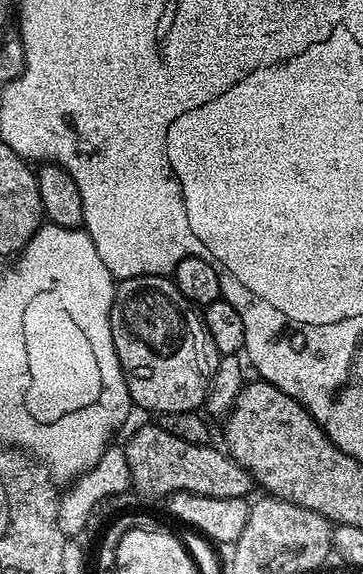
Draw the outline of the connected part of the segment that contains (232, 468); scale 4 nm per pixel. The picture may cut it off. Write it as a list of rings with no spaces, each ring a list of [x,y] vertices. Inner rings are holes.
[[[157,425],[157,427],[141,427],[133,436],[129,439],[129,444],[124,444],[123,450],[126,455],[126,461],[129,463],[130,473],[132,475],[132,482],[139,485],[145,491],[150,491],[153,495],[162,495],[162,497],[168,497],[175,494],[176,491],[186,491],[187,493],[199,493],[203,497],[239,497],[240,499],[246,498],[250,493],[249,490],[254,490],[255,480],[252,475],[249,474],[249,470],[243,465],[239,465],[239,461],[235,461],[233,456],[226,453],[220,446],[213,447],[214,445],[206,445],[200,443],[199,445],[191,445],[187,441],[179,441],[179,437],[175,437],[171,433],[165,431],[164,426]]]

